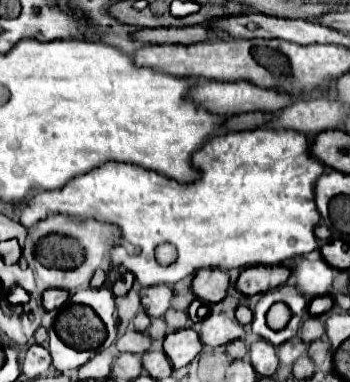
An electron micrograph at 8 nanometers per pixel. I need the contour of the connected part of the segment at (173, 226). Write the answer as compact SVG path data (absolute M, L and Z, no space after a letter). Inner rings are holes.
M283 129L225 133L211 137L199 151L195 151L191 163L199 171L199 179L191 183L179 183L133 163L109 161L89 171L87 175L71 179L61 189L37 193L31 201L27 201L19 221L25 227L33 227L49 213L61 213L67 217L97 219L107 225L117 225L121 229L121 241L109 251L111 263L129 269L143 287L161 283L175 285L177 281L205 267L229 271L251 265L279 265L287 259L307 255L319 247L313 229L321 215L315 207L313 185L325 171L325 165L311 157L309 137ZM161 243L169 243L177 249L177 259L171 265L161 265L155 257L155 249Z

